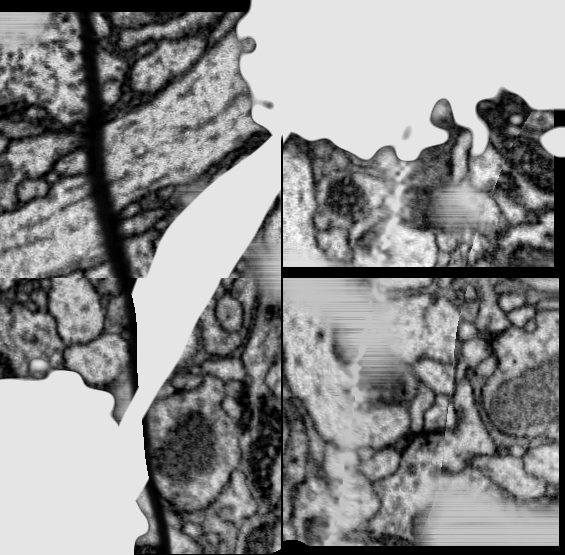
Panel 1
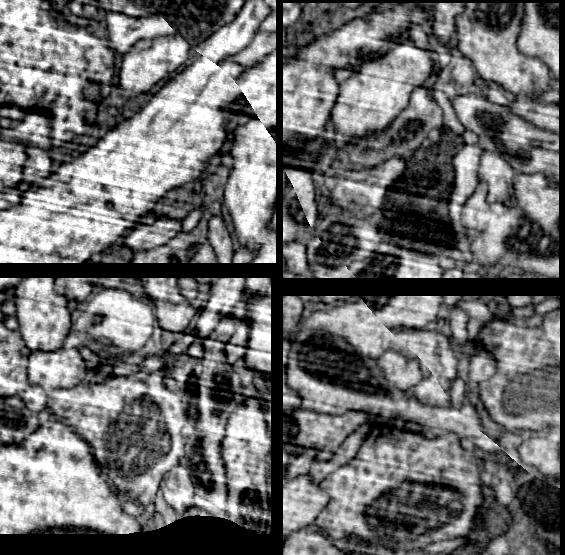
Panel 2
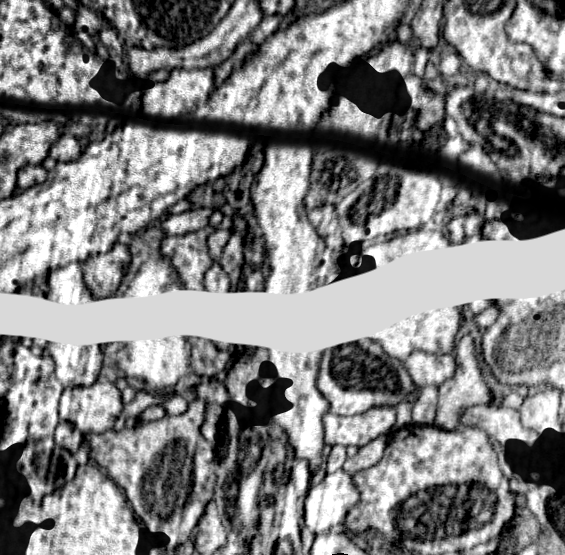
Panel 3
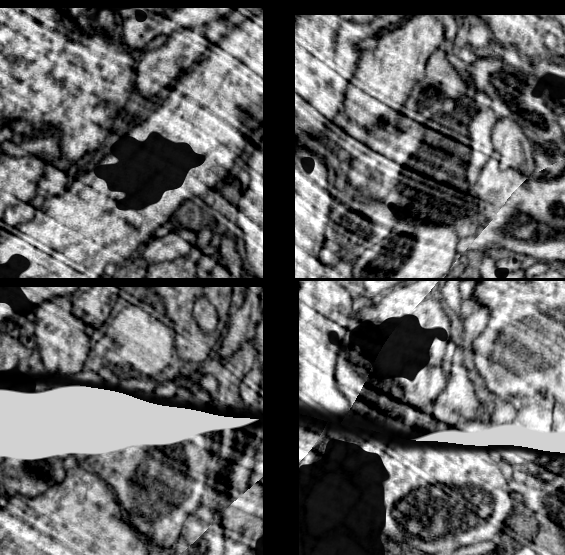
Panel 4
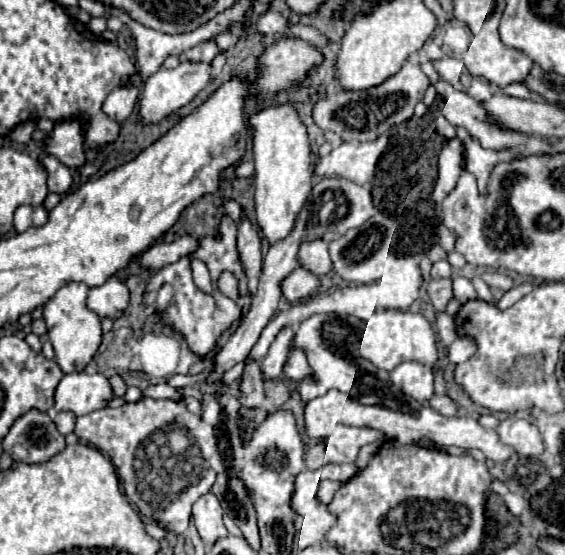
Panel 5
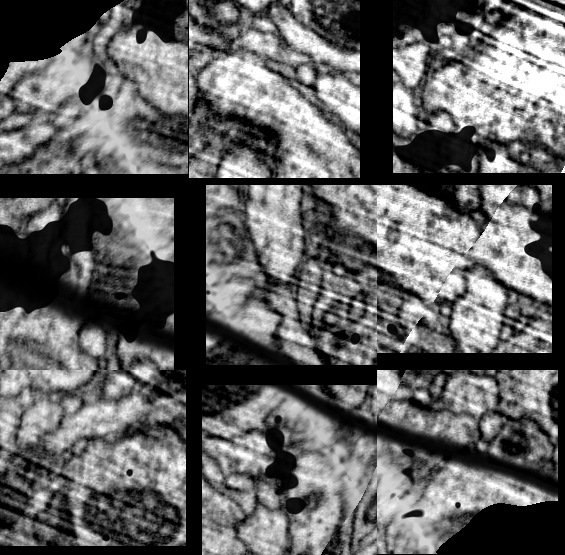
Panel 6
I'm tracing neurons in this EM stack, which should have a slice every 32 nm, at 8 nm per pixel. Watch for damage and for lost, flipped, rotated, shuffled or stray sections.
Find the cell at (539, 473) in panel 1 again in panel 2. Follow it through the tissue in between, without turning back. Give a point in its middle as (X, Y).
(537, 452)

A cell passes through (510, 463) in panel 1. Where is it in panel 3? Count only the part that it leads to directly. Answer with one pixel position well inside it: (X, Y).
(502, 426)

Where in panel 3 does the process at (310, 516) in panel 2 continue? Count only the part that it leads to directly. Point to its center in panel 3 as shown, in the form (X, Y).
(325, 505)

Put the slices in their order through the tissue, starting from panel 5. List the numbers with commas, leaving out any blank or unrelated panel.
5, 6, 2, 4, 3, 1

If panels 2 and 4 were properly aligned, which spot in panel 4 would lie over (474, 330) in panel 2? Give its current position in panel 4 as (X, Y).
(465, 290)

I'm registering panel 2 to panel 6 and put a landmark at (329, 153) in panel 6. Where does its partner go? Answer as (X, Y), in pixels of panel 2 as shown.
(170, 113)

